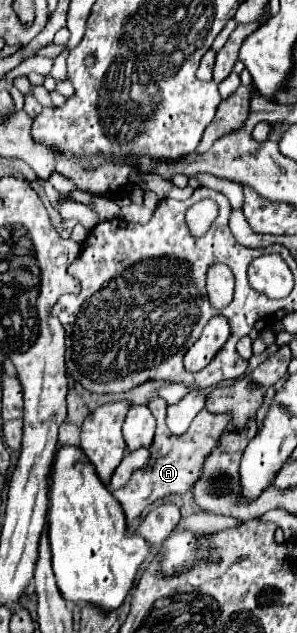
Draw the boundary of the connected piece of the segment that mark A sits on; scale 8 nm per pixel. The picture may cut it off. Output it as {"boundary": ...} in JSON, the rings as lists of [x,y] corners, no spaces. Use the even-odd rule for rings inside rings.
{"boundary":[[[161,397],[149,399],[147,407],[151,409],[153,417],[157,419],[157,433],[155,433],[155,441],[149,447],[151,459],[145,467],[133,471],[131,479],[127,481],[127,485],[123,485],[121,489],[113,491],[113,497],[121,503],[125,515],[127,515],[127,523],[133,523],[133,519],[137,519],[143,509],[151,503],[155,503],[157,499],[163,499],[167,495],[183,495],[189,489],[193,489],[193,485],[201,479],[201,471],[203,471],[203,463],[207,459],[207,455],[217,447],[221,435],[225,433],[231,417],[229,415],[213,415],[207,409],[203,409],[199,413],[199,417],[193,419],[191,427],[187,429],[187,433],[183,435],[175,435],[167,429],[165,425],[165,413],[167,413],[167,403]]]}

